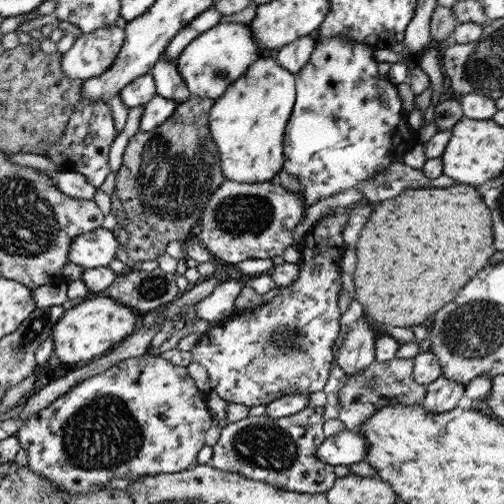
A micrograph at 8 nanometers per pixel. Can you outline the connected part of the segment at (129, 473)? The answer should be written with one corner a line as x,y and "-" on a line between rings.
144,354
121,360
54,400
50,406
28,416
16,436
27,450
28,468
54,481
58,491
84,495
109,486
113,478
134,480
144,475
182,472
197,464
196,456
213,418
207,406
208,394
196,387
186,367
161,356

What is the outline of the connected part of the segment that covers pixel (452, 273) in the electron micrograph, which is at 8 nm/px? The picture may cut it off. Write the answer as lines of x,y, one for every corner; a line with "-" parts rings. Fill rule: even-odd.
454,185
448,188
420,188
404,190
400,196
377,202
368,224
362,228
356,244
358,268
354,272
356,296
366,314
386,326
407,328
422,324
436,314
444,304
452,302
460,288
482,270
494,256
494,231
490,208
483,200
482,189
472,185

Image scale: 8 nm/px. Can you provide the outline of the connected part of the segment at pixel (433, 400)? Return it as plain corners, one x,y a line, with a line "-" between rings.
440,376
432,384
427,385
427,392
423,401
430,412
438,414
456,408
460,399
465,395
466,388
446,376

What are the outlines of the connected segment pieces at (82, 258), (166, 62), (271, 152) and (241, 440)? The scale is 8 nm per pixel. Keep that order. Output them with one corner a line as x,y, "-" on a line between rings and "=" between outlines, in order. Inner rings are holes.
103,227
86,232
70,246
69,260
85,270
109,266
116,259
120,240
110,229
=
161,55
150,71
154,75
156,94
176,101
176,104
183,103
192,96
178,71
176,59
168,59
166,55
=
265,55
260,60
256,60
254,64
248,66
246,74
240,76
240,78
234,80
232,84
227,88
226,92
216,99
212,108
209,112
209,128
212,139
214,143
218,146
218,151
220,152
222,172
224,173
225,179
232,180
236,183
245,183
245,184
257,184
257,183
266,183
277,181
278,173
282,170
284,165
284,136
285,129
288,125
288,121
291,118
291,112
294,108
296,100
296,91
295,91
295,75
291,72
288,72
285,68
282,68
281,64
278,64
278,61
273,57
273,55
=
324,406
306,407
300,412
278,419
268,415
245,417
228,423
212,446
212,467
238,473
248,479
262,481
278,488
301,493
326,493
337,479
334,465
316,455
324,442

